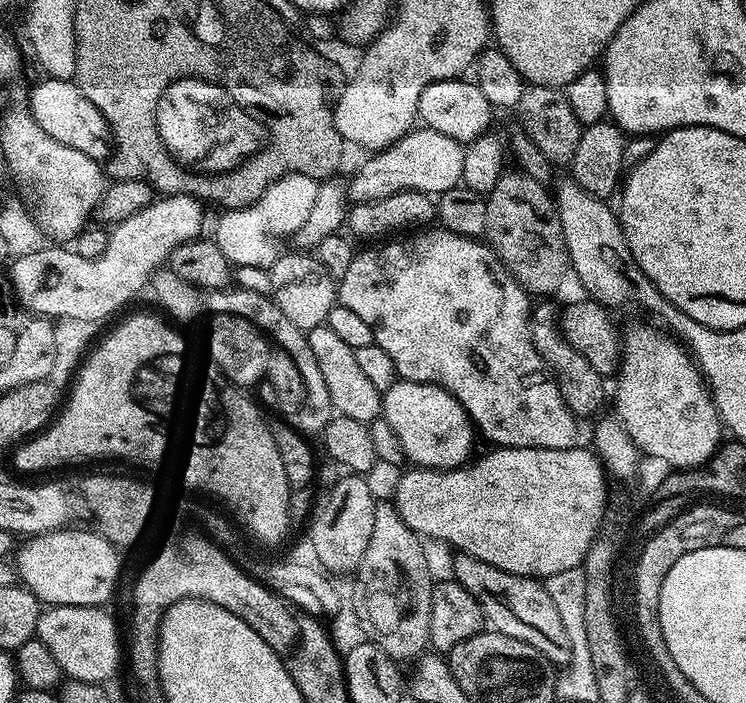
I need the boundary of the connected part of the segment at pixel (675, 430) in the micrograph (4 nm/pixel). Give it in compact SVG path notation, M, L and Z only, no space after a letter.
M632 324L628 329L623 329L622 343L619 345L618 375L615 377L614 416L643 455L645 452L646 455L669 464L667 467L672 470L699 468L716 453L722 443L722 421L712 400L712 390L691 351L671 331L660 328L655 328L652 324Z

